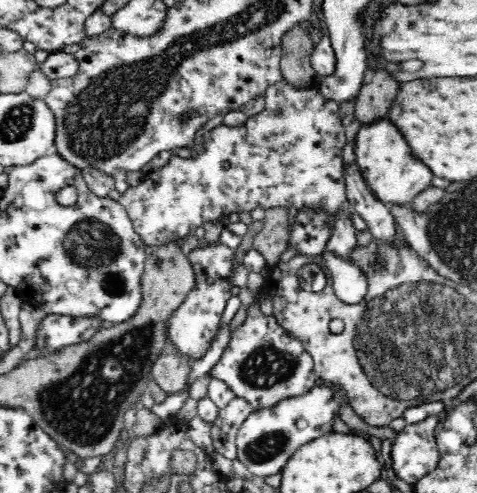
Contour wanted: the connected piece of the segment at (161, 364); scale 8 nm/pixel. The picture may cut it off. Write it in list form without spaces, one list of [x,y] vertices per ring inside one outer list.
[[[178,350],[174,354],[164,354],[153,364],[151,377],[169,395],[182,394],[188,388],[194,355]]]

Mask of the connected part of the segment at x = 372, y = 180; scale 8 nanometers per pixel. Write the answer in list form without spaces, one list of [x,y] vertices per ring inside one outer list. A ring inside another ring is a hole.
[[[388,119],[361,126],[352,147],[362,182],[366,183],[367,190],[384,207],[408,206],[416,196],[431,186],[430,170],[408,156],[410,148],[406,148],[406,142],[402,142],[402,136],[398,136],[398,130]]]

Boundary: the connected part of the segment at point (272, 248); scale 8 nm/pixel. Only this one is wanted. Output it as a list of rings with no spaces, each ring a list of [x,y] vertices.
[[[286,208],[266,209],[266,226],[252,239],[252,250],[256,250],[266,258],[270,269],[276,266],[280,256],[290,244],[289,230],[286,230],[286,216],[289,216],[289,210]]]

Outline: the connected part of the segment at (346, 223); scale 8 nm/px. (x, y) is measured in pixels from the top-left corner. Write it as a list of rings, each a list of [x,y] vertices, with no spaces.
[[[342,210],[336,214],[336,220],[330,237],[325,245],[325,251],[332,252],[335,256],[351,258],[358,248],[356,240],[356,229],[348,214]]]

